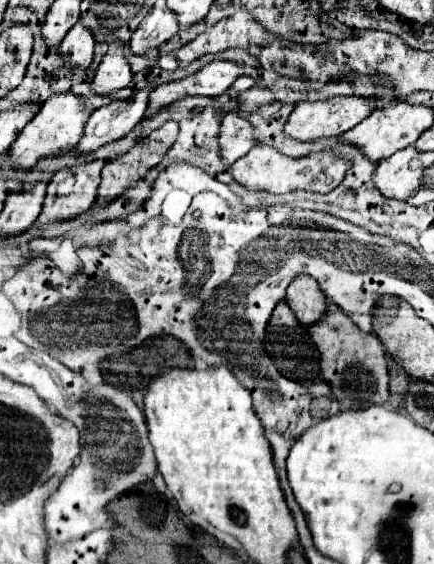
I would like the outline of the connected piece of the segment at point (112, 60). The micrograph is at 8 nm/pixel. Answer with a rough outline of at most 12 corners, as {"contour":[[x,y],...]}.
{"contour":[[124,41],[108,43],[92,87],[108,95],[130,83]]}

